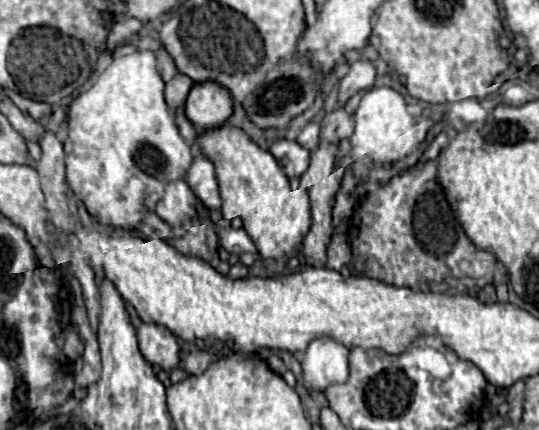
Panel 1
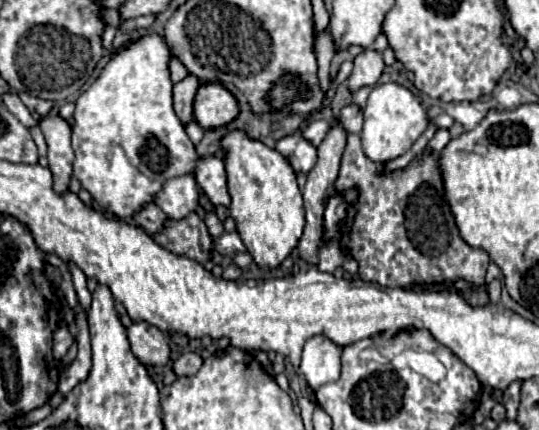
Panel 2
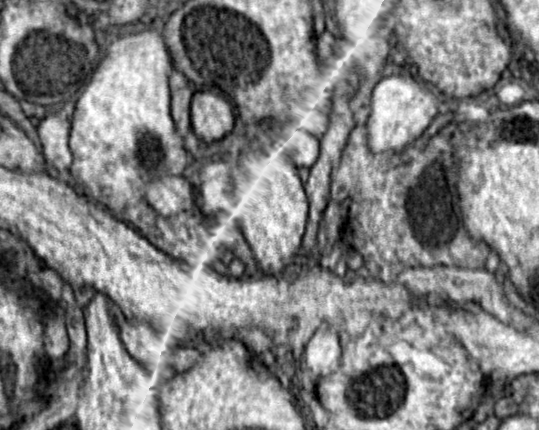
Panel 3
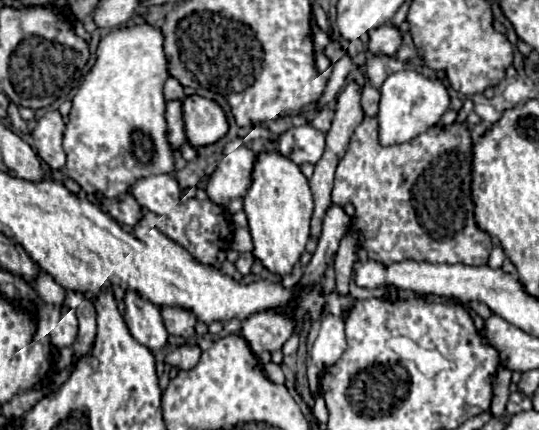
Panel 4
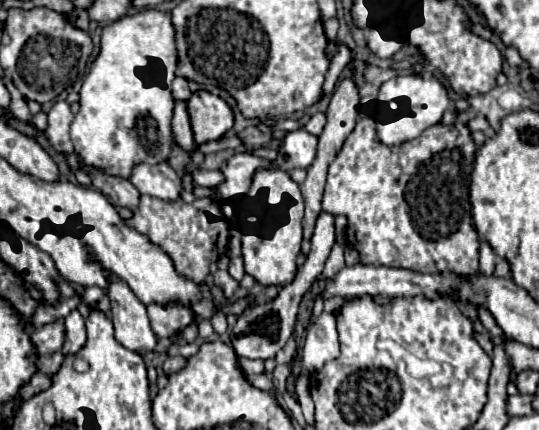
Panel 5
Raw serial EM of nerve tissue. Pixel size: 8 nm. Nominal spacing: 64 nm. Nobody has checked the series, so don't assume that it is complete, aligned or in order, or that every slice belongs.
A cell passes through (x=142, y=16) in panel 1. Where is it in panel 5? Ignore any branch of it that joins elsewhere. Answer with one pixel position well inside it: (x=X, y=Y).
(x=110, y=6)

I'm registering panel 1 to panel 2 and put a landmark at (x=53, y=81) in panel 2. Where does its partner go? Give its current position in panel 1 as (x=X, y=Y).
(x=46, y=83)

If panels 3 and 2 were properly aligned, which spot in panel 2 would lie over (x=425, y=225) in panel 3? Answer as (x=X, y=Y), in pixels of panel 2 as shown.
(x=422, y=229)

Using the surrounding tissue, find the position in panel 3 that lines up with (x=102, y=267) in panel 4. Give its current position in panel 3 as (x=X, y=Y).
(x=107, y=264)

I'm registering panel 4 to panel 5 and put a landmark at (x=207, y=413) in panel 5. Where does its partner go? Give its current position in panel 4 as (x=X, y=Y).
(x=215, y=406)

